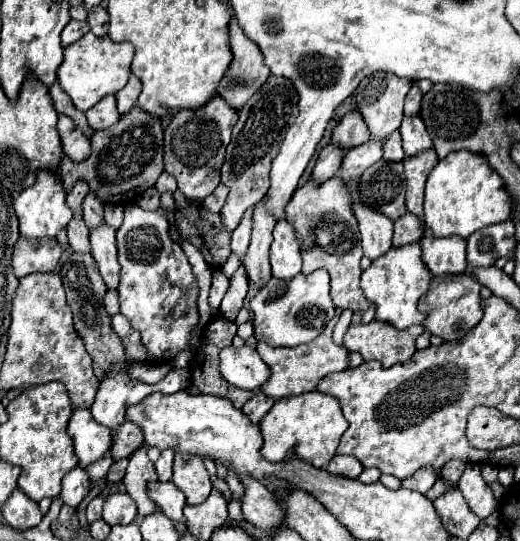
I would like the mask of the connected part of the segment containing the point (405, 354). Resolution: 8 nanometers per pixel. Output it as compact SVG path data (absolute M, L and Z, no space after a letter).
M353 313L353 321L343 337L343 343L349 351L357 351L365 361L377 359L385 369L407 361L415 353L415 339L425 331L423 325L413 325L405 331L397 331L395 327L371 321L361 323L362 313Z

